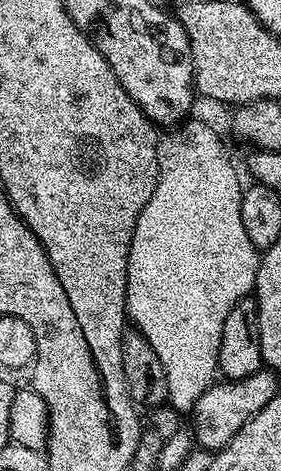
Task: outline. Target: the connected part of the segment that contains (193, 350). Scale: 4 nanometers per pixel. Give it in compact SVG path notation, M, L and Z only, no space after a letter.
M189 119L176 131L160 138L157 142L157 182L155 191L151 191L151 199L147 199L147 207L139 215L135 223L135 231L131 235L131 251L127 259L127 287L125 288L125 312L128 320L140 331L155 347L155 355L159 355L159 363L163 363L163 371L167 374L168 404L177 409L192 410L194 403L215 383L219 370L219 343L223 339L223 323L227 315L231 315L231 307L239 303L239 299L250 296L254 292L257 283L257 263L259 250L253 246L251 239L247 239L247 230L243 227L243 211L241 210L241 194L243 184L237 178L237 169L221 142L221 137L205 121L193 121Z

